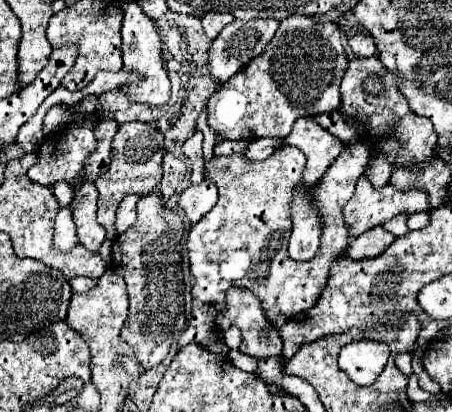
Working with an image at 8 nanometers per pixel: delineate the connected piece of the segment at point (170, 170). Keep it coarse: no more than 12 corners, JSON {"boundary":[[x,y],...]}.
{"boundary":[[174,153],[164,155],[160,193],[164,199],[184,181],[188,169]]}

